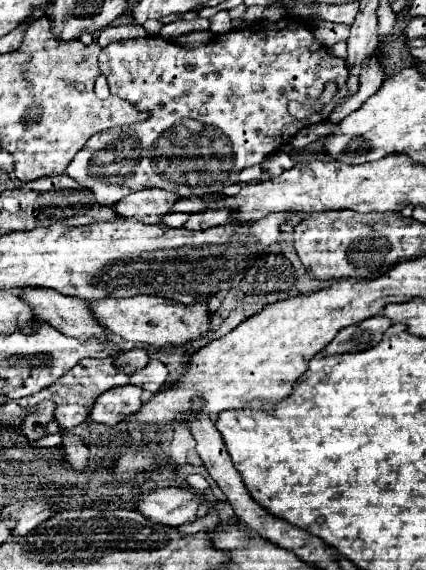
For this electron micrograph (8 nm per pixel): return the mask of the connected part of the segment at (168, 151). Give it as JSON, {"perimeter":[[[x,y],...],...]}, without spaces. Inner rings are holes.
{"perimeter":[[[287,16],[279,22],[263,20],[241,30],[231,30],[191,50],[163,38],[137,38],[109,44],[101,50],[99,70],[105,74],[111,94],[129,100],[139,112],[149,116],[137,122],[137,126],[95,134],[73,158],[65,174],[81,188],[91,190],[101,206],[113,206],[127,194],[143,188],[163,188],[181,198],[189,198],[191,194],[215,194],[229,184],[237,184],[241,170],[261,164],[279,146],[288,144],[297,130],[327,120],[339,100],[347,96],[347,62],[331,56],[307,30],[309,28],[311,24]],[[327,80],[335,80],[339,86],[335,98],[319,114],[305,120],[293,118],[287,104],[291,100],[301,104],[317,102]],[[189,118],[203,124],[189,124]]]}

